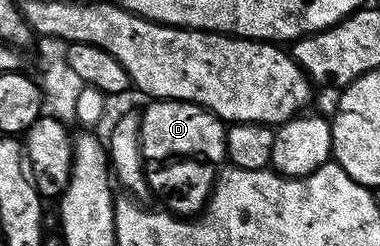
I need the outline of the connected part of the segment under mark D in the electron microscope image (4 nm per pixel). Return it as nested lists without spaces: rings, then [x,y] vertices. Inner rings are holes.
[[[153,99],[140,112],[140,148],[152,162],[186,156],[220,162],[228,155],[226,124],[216,113],[209,112],[200,104],[191,104],[185,100]]]

